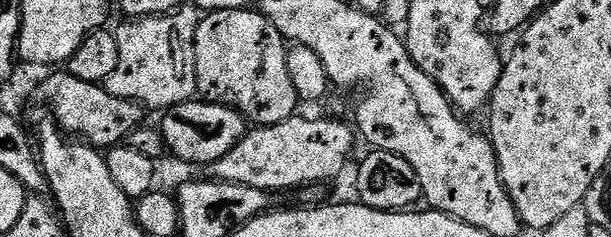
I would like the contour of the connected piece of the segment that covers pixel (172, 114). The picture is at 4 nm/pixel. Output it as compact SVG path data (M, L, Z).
M194 98L177 104L164 113L165 121L159 124L159 131L165 139L166 149L174 152L185 164L212 166L216 160L231 154L244 138L247 121L242 112L228 108L226 104L212 104L204 98Z

